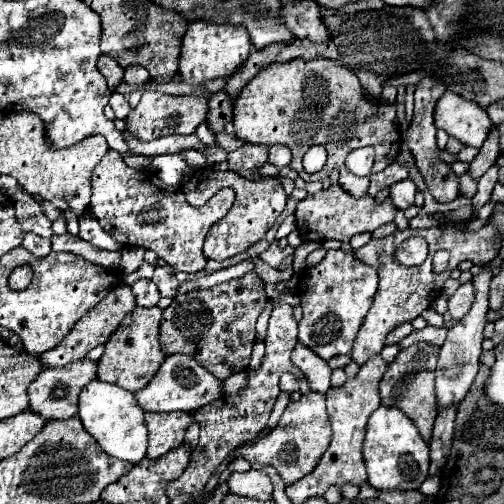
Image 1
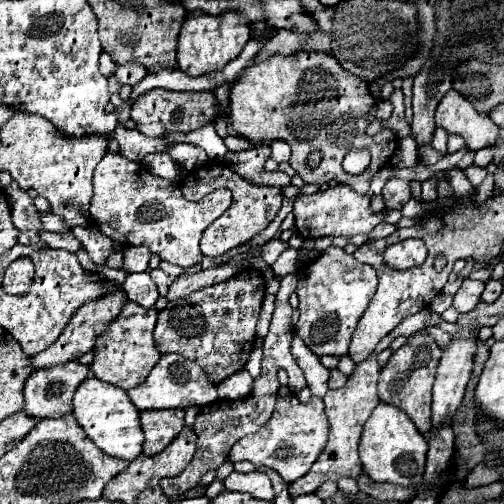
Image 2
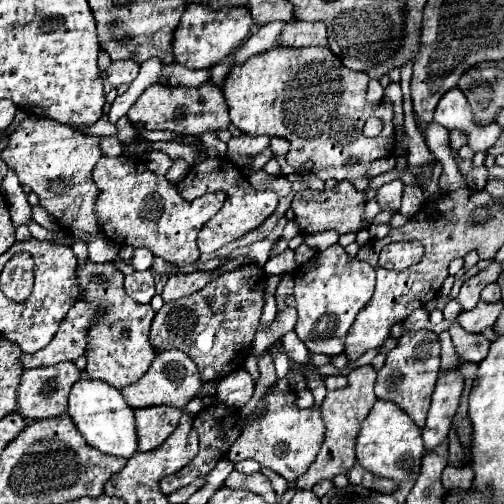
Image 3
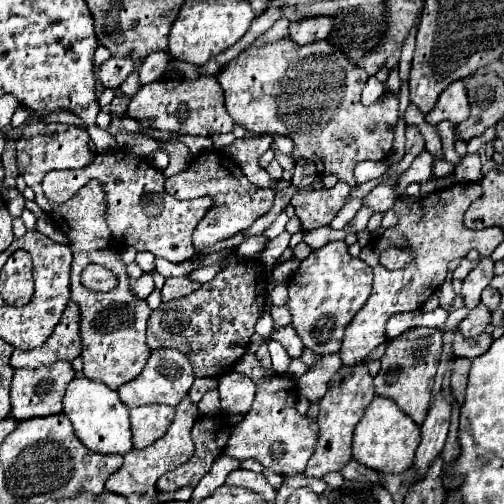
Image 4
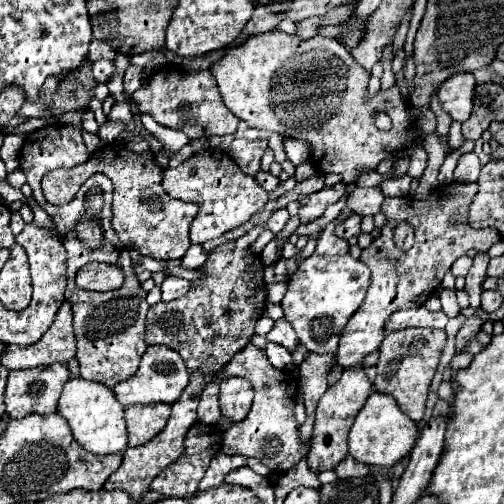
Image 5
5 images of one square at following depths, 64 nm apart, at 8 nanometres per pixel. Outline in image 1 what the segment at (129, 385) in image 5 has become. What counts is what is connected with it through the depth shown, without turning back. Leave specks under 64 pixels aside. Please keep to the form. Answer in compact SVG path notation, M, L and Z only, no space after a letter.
M170 354L166 356L164 364L154 374L154 378L140 392L134 392L134 396L144 412L174 412L174 410L196 412L204 404L210 404L222 396L220 384L222 384L220 380L216 380L210 372L206 372L206 368L202 368L190 356Z

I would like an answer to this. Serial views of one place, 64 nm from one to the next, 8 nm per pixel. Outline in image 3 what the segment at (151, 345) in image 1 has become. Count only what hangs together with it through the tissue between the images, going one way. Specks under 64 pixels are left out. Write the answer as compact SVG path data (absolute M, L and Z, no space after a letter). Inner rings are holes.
M86 260L78 264L76 276L80 282L80 300L90 302L92 306L98 308L98 320L92 322L88 336L86 336L86 374L90 378L102 380L114 388L124 388L132 382L136 382L152 364L156 352L152 350L148 342L148 328L154 316L154 310L148 304L140 304L132 300L126 290L124 290L124 272L116 268L114 262L102 262L96 264L92 260ZM94 276L104 276L106 282L104 286L94 282Z

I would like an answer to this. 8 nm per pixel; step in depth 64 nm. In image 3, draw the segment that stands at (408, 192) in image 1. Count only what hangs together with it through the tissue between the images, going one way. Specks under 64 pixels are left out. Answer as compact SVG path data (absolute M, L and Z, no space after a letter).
M392 180L392 182L384 184L384 186L380 186L376 190L376 202L378 202L378 206L382 210L388 210L388 208L398 210L400 208L400 198L402 198L402 188L404 188L402 180Z

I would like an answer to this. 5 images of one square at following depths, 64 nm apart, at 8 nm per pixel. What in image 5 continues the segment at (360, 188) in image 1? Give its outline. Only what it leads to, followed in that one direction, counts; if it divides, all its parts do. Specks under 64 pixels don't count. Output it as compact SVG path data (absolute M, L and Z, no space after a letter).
M274 28L264 34L248 36L238 46L228 48L228 52L210 66L210 72L216 78L222 100L232 114L246 120L254 128L264 128L270 132L286 134L290 138L308 140L312 146L312 160L316 162L318 170L326 174L338 172L342 174L346 184L356 180L358 170L374 172L384 158L392 156L394 152L402 150L408 144L412 118L408 102L400 94L398 86L390 90L390 96L396 96L390 98L392 102L396 102L396 122L392 122L392 128L388 132L380 132L372 124L372 112L380 110L382 102L364 100L368 92L368 72L354 60L354 56L336 38L314 36L302 40L296 34L286 34Z

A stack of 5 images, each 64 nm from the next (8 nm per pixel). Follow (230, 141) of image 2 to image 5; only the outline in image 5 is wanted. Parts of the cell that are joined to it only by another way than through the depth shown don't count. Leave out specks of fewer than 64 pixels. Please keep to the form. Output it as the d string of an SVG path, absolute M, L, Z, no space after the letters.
M236 138L230 146L230 156L244 172L248 172L248 176L254 176L260 170L260 158L266 148L268 148L268 140Z

